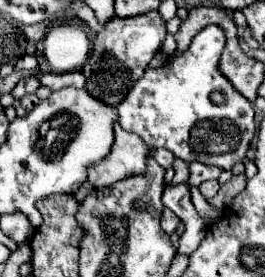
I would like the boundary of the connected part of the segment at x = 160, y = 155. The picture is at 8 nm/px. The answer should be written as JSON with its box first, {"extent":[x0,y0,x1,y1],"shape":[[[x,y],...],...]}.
{"extent":[152,148,174,168],"shape":[[[158,148],[152,152],[154,154],[154,160],[162,166],[162,168],[170,168],[172,166],[172,160],[174,160],[174,154],[166,148]]]}

